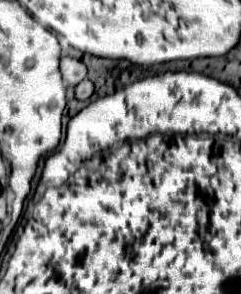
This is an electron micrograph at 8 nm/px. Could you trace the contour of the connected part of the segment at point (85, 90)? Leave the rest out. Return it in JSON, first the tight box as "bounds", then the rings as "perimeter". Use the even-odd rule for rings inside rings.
{"bounds":[76,79,94,101],"perimeter":[[[84,79],[78,87],[76,87],[76,99],[84,101],[84,99],[90,99],[94,93],[94,83],[90,79]]]}

